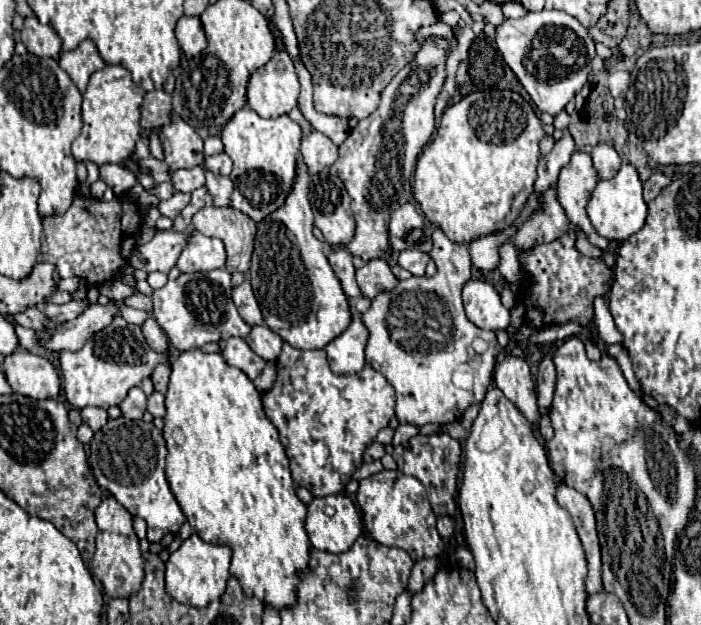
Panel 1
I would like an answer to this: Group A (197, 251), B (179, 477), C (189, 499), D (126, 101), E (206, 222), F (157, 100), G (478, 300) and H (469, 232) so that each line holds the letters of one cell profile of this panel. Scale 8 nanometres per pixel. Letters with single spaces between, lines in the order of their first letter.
A
B C
D
E
F
G
H

